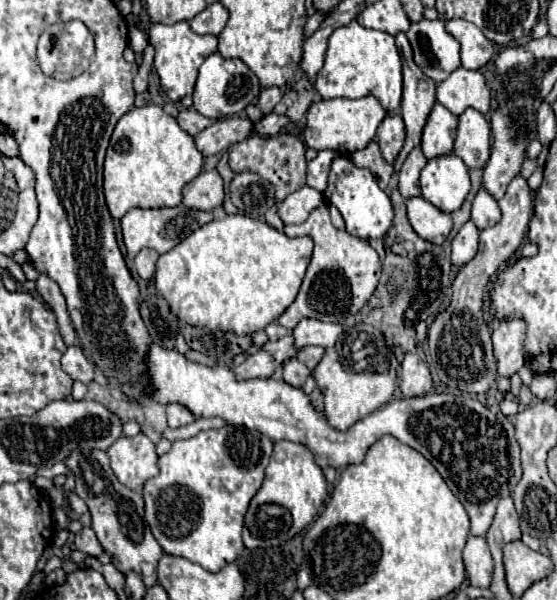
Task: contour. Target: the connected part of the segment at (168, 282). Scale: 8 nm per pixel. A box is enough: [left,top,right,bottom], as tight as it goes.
[155,215,311,335]

